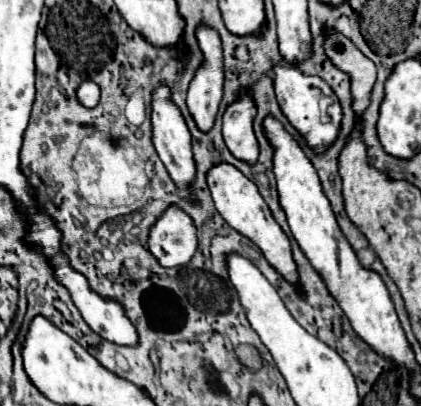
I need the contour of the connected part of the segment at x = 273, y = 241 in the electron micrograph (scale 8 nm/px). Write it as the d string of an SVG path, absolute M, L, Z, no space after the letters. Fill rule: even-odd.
M216 164L214 168L210 168L208 176L206 176L208 188L212 192L214 204L218 214L234 228L238 230L242 236L250 238L266 256L266 260L292 284L296 284L298 274L296 274L296 264L292 260L292 252L290 252L290 240L284 234L284 230L278 226L278 222L274 220L268 204L264 202L262 194L258 192L256 184L246 178L236 166L232 164Z

